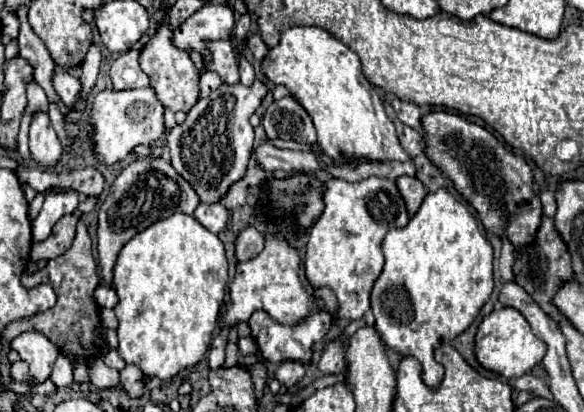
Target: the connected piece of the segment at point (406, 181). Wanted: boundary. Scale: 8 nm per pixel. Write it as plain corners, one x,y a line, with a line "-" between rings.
400,176
396,180
396,186
406,202
406,208
408,208
408,216
414,216
418,212
418,206
422,204
422,198
426,196
426,188
424,184
418,180
418,178
412,178
412,176

